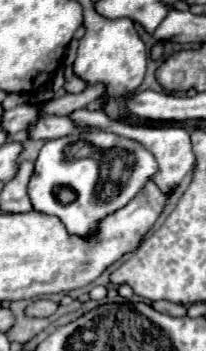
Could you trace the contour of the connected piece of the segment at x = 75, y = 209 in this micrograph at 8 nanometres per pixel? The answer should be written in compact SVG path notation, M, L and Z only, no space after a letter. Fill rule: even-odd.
M104 130L82 132L78 136L48 140L42 146L34 162L34 174L30 178L28 194L36 212L60 218L70 236L90 238L98 232L102 218L126 206L138 194L138 190L146 186L146 182L154 180L156 172L156 158L140 142ZM128 186L130 194L122 194ZM56 188L70 188L74 192L74 200L62 202L54 194Z

